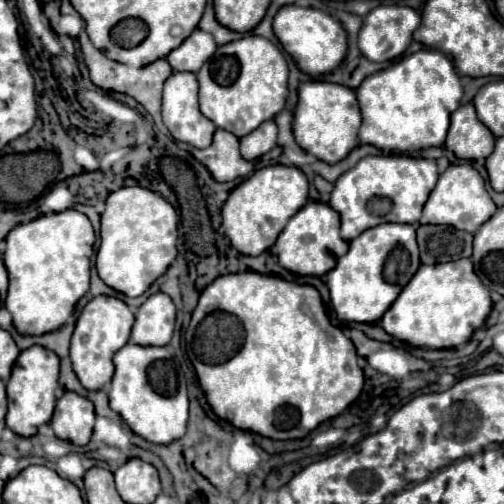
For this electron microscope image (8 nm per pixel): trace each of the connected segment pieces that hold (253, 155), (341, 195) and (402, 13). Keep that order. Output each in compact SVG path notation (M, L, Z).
M268 120L268 122L260 124L254 132L240 138L242 156L246 160L260 158L262 154L266 154L268 150L272 150L276 146L276 134L278 134L278 126L274 124L274 120Z
M406 154L362 158L334 182L330 196L330 206L342 220L342 238L350 242L364 230L384 222L416 224L432 188L436 186L436 180L436 160L412 158Z
M398 4L378 6L368 16L364 16L364 24L358 34L358 48L372 62L386 62L400 58L400 54L404 54L404 50L412 42L412 32L418 28L418 24L420 24L420 14L414 8Z

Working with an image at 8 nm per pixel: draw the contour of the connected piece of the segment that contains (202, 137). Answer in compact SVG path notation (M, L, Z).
M174 72L166 82L164 82L164 96L162 96L162 118L170 134L180 140L188 142L196 148L208 148L212 144L214 136L214 122L202 116L198 110L198 82L194 72Z

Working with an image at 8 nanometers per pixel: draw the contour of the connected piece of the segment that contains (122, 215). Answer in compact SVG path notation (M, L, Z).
M120 188L106 200L100 239L100 248L96 254L98 276L116 292L140 296L168 270L178 254L178 214L170 202L148 188Z

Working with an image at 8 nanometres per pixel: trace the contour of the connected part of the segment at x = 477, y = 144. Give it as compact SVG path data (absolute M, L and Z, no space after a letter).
M464 104L450 116L450 130L446 138L446 148L458 158L480 160L488 158L494 150L494 134L478 120L474 104Z

